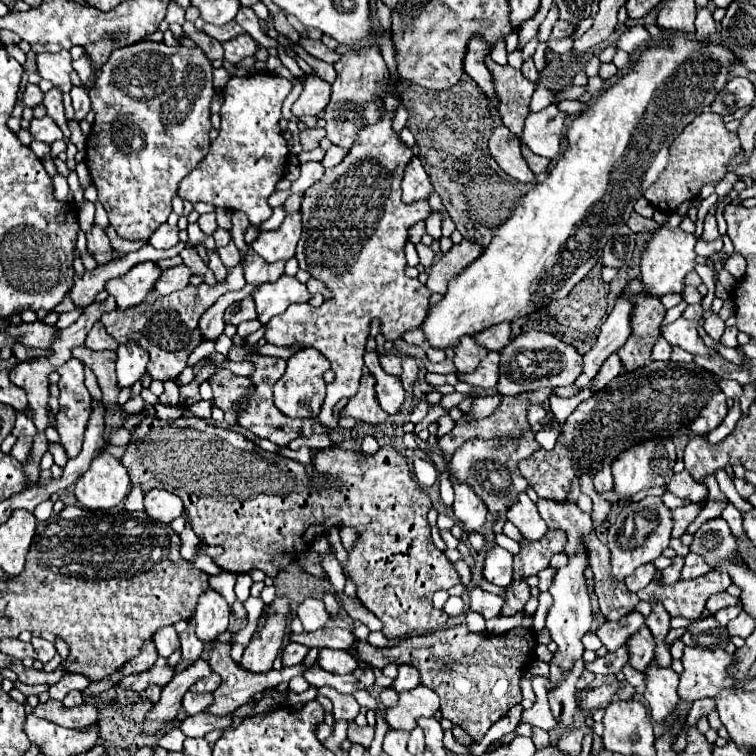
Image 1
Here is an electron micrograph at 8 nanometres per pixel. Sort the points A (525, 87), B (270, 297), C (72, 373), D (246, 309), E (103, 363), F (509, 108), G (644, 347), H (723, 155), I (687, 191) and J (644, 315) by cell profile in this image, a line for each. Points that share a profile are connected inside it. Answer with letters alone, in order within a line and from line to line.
A F
B
C
D
E
G J
H I

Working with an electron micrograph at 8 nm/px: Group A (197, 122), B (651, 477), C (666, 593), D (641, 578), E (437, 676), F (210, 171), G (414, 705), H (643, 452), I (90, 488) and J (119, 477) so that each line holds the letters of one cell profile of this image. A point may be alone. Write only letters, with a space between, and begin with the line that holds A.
A
B H
C
D
E
F
G
I J

